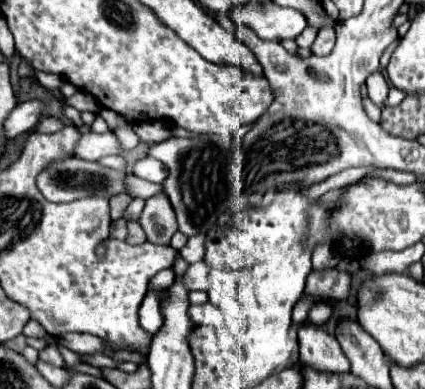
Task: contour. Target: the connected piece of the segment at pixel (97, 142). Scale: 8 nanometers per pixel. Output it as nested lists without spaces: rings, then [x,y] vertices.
[[[107,131],[103,135],[97,133],[85,133],[73,151],[73,157],[79,157],[83,161],[99,161],[105,155],[117,155],[123,149],[119,147],[117,137],[113,135],[113,131]]]

